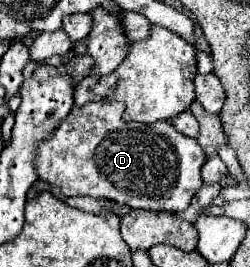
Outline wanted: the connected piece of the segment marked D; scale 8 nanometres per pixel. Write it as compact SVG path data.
M115 101L89 103L81 109L73 107L71 113L61 121L61 125L39 143L35 151L35 169L39 179L53 183L61 189L63 195L89 195L95 199L109 199L133 209L149 211L169 211L181 213L189 207L193 195L201 187L201 167L205 163L205 153L199 143L183 133L179 133L169 121L157 123L125 123L125 107Z

